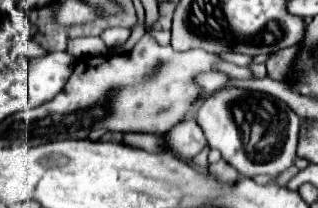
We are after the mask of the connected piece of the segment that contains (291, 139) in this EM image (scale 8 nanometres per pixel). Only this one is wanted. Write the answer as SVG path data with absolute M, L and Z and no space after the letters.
M226 87L212 93L198 109L196 123L204 129L210 149L218 149L222 157L238 167L244 177L282 173L294 163L300 137L300 117L280 99L252 89Z

